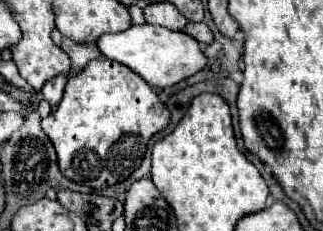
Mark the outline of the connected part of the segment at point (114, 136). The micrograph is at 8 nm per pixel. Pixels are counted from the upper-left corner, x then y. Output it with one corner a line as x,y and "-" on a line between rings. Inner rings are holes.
109,59
89,61
79,75
69,77
59,107
53,109
51,115
41,121
43,131
49,135
57,151
61,173
71,181
93,189
111,187
119,181
125,181
141,165
149,139
167,125
169,125
169,109
159,101
157,93
129,67

